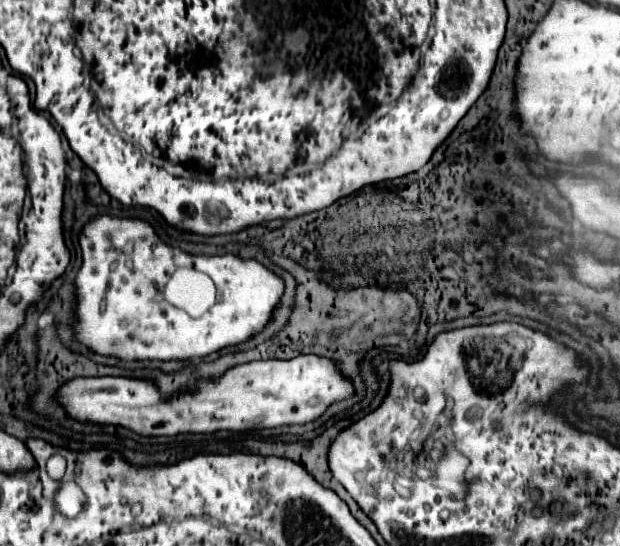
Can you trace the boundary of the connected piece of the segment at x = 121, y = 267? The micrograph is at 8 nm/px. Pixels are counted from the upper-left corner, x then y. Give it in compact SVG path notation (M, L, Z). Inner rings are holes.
M96 214L88 220L78 236L82 248L82 266L76 274L76 308L72 332L74 340L94 354L124 360L124 362L142 362L142 360L158 360L158 362L186 362L192 358L210 356L222 348L238 346L242 342L252 340L260 334L270 320L274 318L276 306L284 294L284 280L260 264L256 258L242 258L238 254L226 252L222 256L206 256L206 254L188 254L180 248L166 244L154 230L154 226L146 218L126 218L126 216L110 216ZM182 268L196 268L212 278L216 284L218 296L216 304L208 310L208 314L200 318L188 316L184 310L174 308L170 304L156 304L152 296L164 288L168 276Z

